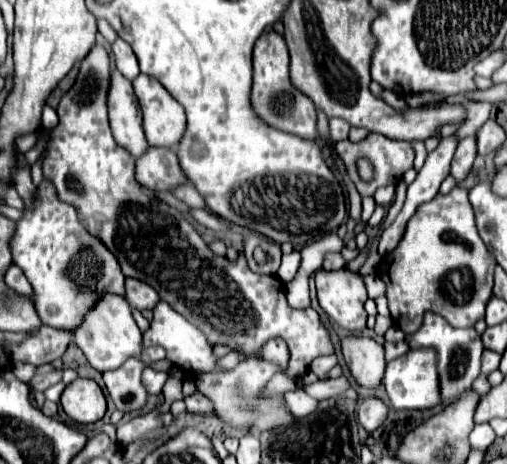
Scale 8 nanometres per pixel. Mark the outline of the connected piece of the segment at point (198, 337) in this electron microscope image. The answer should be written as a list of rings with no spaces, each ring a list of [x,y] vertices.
[[[159,301],[155,305],[153,321],[151,321],[149,329],[143,333],[143,347],[151,347],[151,345],[161,345],[167,351],[167,359],[189,375],[199,377],[203,373],[215,371],[215,355],[213,355],[207,339],[199,331],[195,331],[195,327],[183,315],[175,313],[171,309],[171,305],[167,305],[165,301]]]

